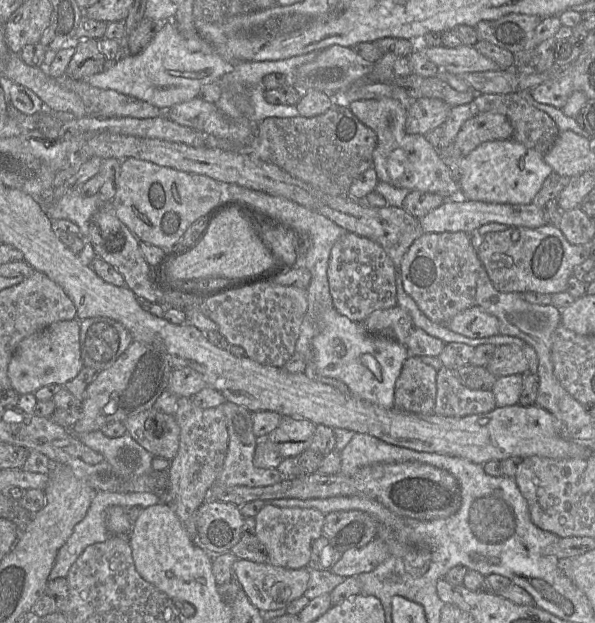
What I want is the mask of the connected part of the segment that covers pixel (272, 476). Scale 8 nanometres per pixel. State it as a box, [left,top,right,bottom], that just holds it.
[216,402,285,487]

